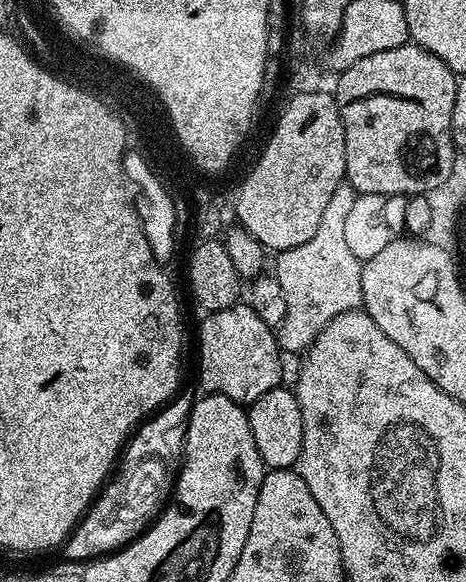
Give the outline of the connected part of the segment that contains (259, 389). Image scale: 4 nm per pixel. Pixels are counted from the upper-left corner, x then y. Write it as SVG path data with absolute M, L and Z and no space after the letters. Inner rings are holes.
M238 302L227 310L210 312L204 318L197 332L197 344L201 347L201 384L206 393L226 396L248 406L282 383L283 353L277 347L274 329L255 310Z

